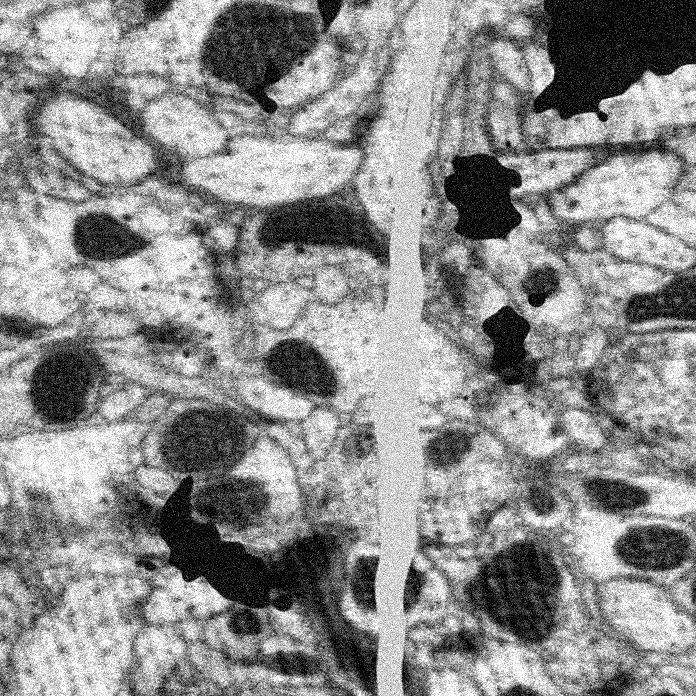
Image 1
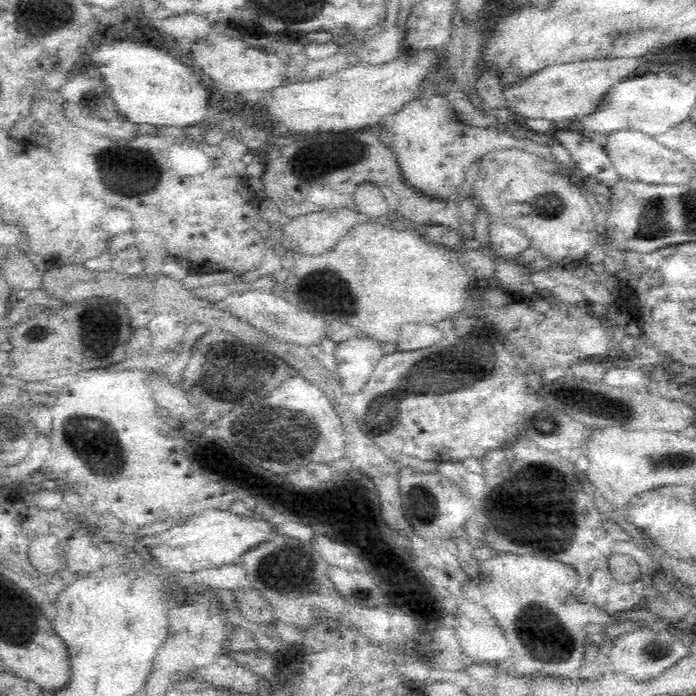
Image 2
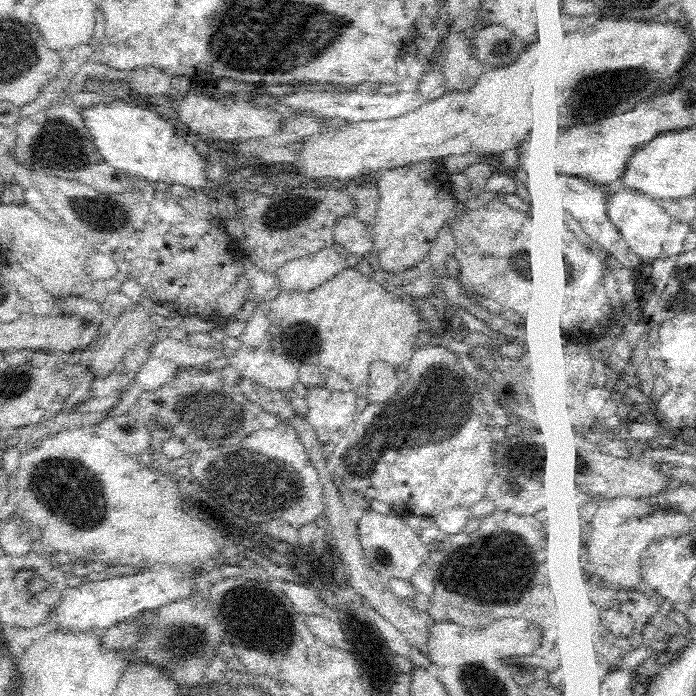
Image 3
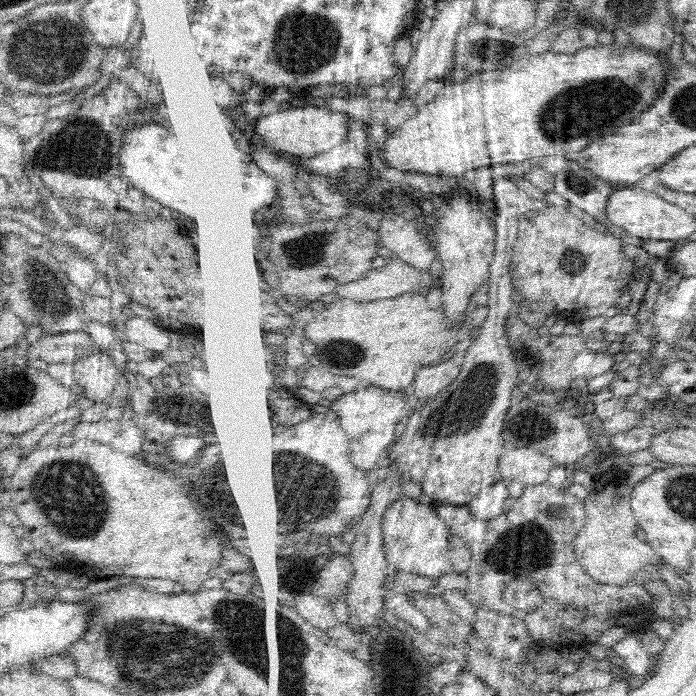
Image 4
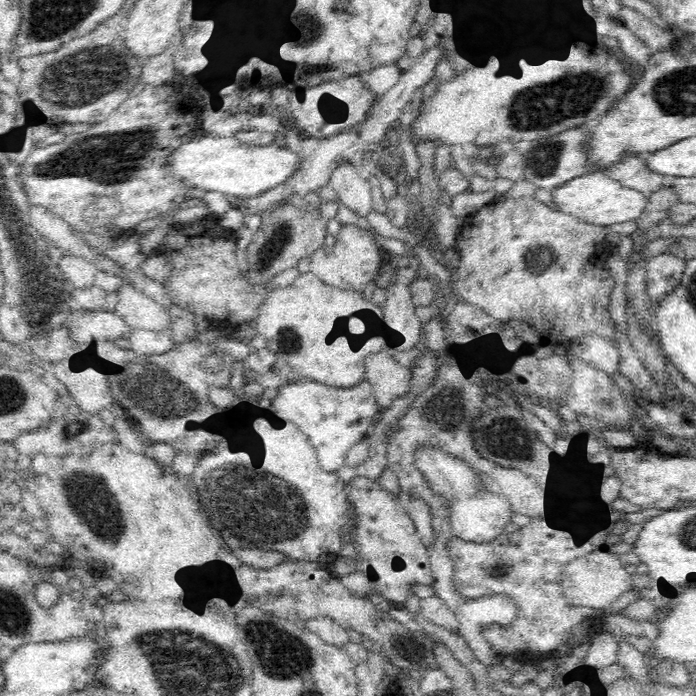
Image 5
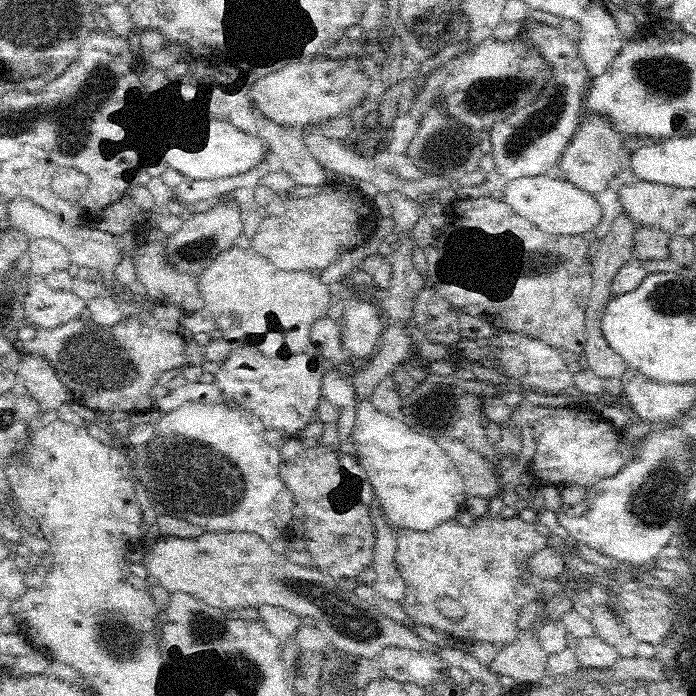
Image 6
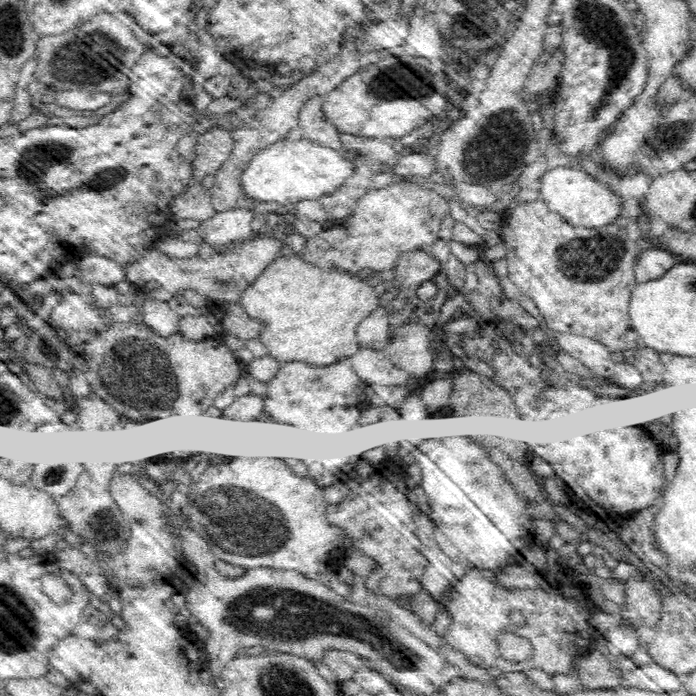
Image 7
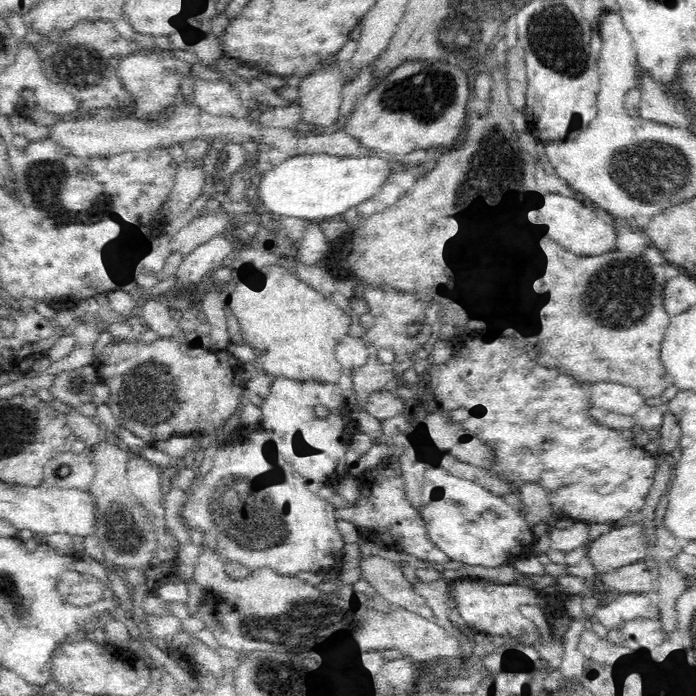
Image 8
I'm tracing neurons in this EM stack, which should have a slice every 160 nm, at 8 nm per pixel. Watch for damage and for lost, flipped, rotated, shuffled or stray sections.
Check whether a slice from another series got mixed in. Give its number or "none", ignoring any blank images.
none

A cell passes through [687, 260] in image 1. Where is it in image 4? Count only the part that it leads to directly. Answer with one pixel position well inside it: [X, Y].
[646, 215]

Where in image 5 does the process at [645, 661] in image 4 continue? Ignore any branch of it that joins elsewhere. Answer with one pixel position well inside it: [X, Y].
[603, 653]

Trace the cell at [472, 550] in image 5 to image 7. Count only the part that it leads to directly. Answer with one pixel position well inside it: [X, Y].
[557, 615]

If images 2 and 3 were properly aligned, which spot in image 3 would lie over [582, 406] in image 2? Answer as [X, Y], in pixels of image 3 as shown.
[587, 472]

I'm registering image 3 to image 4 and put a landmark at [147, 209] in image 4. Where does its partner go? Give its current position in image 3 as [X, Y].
[155, 199]

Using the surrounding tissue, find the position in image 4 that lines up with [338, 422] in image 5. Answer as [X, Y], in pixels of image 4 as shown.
[377, 422]

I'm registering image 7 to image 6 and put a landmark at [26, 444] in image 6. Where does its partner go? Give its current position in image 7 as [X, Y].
[84, 491]

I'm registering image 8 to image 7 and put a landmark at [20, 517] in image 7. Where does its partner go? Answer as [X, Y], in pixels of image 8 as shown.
[33, 507]

